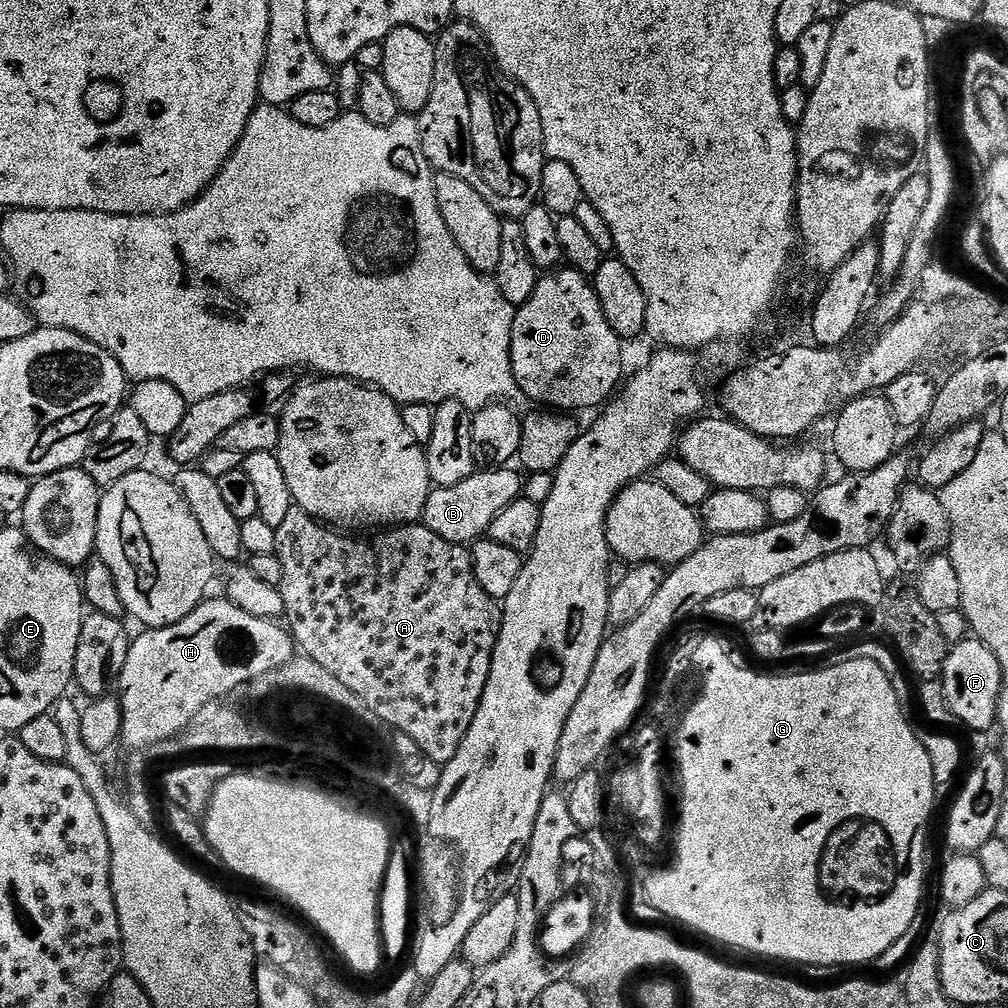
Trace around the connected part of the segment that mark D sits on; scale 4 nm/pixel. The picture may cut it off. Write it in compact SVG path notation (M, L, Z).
M571 266L541 275L540 281L534 286L532 297L517 307L510 342L512 369L517 389L521 393L525 392L536 403L533 405L543 406L548 410L563 410L568 414L577 414L583 408L599 409L621 387L625 379L624 348L625 341L621 340L614 326L606 322L606 314L602 314L602 302L593 281Z

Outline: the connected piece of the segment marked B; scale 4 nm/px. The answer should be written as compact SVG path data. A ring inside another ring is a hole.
M505 466L477 470L473 472L470 478L458 482L458 486L433 487L432 493L426 498L422 523L430 530L434 530L434 534L438 534L438 538L446 538L446 542L465 546L471 545L487 533L490 522L494 522L494 518L498 518L498 514L502 514L502 510L506 510L506 506L510 506L510 502L521 499L522 476L520 472L518 474L514 469L516 468Z

